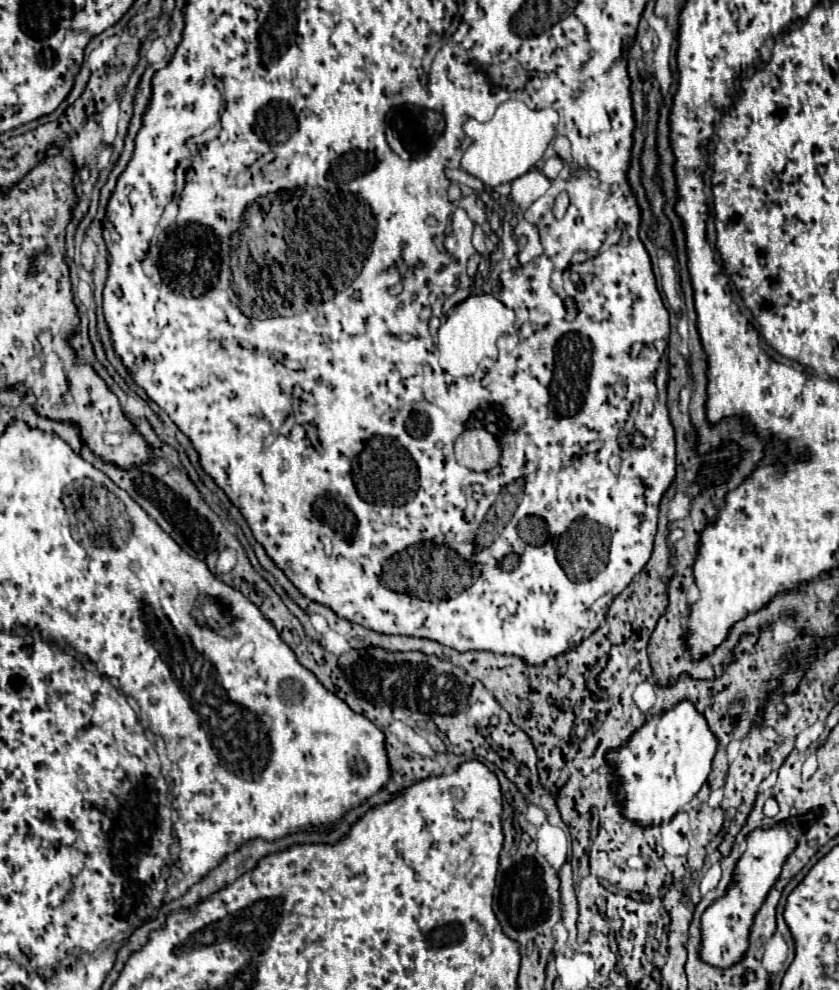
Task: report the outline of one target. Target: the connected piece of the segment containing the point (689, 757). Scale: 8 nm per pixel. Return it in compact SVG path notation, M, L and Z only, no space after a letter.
M682 701L672 711L646 721L624 747L606 757L608 763L618 767L616 771L622 779L622 783L616 785L616 797L618 801L624 801L624 815L642 825L656 825L672 819L706 783L714 753L716 739L710 733L706 719L690 701Z

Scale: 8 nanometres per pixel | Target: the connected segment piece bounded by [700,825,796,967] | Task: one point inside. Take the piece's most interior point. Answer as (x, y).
(726, 925)

